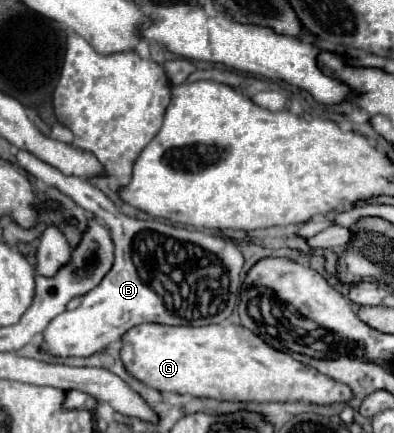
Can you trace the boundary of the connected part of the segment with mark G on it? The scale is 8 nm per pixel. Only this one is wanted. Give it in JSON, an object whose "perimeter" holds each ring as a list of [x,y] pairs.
{"perimeter":[[[143,323],[123,335],[121,357],[125,369],[141,383],[179,395],[209,397],[217,401],[253,401],[253,403],[315,403],[333,405],[349,403],[353,391],[343,383],[333,383],[327,375],[295,361],[269,347],[247,327],[221,323],[207,327],[169,327]]]}

